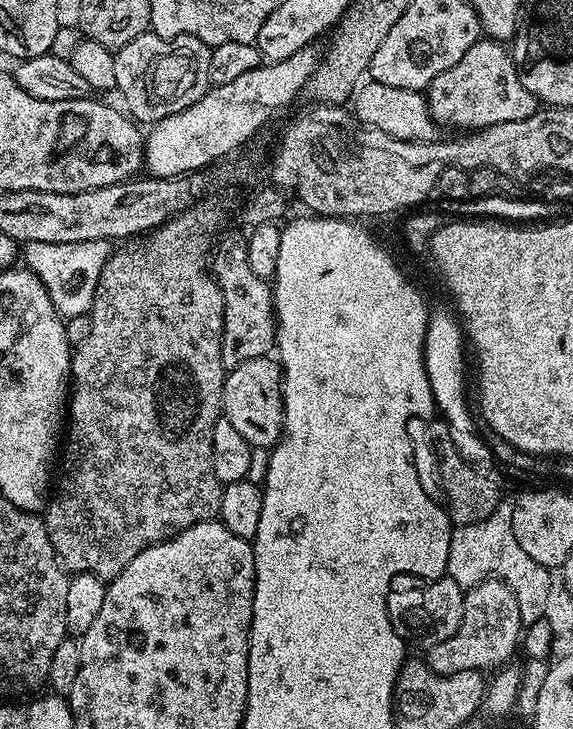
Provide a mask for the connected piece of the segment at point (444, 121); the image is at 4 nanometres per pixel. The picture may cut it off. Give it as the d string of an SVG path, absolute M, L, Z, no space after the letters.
M481 38L474 42L474 46L470 46L470 50L466 50L466 54L462 54L462 62L458 62L454 66L450 66L450 70L442 70L442 74L438 74L438 78L434 78L434 82L430 82L426 89L428 97L428 109L430 114L436 119L437 124L452 128L460 128L456 130L475 130L478 128L489 128L492 124L498 122L518 122L518 118L530 118L530 114L538 111L538 101L534 94L530 94L530 90L526 90L526 86L522 86L522 78L518 78L518 70L516 64L512 61L511 51L501 41L491 38Z

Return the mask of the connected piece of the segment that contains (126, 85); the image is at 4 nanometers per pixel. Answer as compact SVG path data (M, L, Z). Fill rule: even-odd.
M151 30L115 49L115 91L124 99L127 115L141 125L151 126L170 114L186 110L186 106L194 106L212 84L211 53L209 45L193 36L175 36L167 40Z

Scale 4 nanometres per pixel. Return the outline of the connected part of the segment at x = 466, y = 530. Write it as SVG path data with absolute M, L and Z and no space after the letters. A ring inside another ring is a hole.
M501 502L494 514L490 514L490 518L482 522L453 527L446 574L465 590L493 578L506 582L506 586L514 590L514 598L518 600L521 625L527 626L545 619L546 602L554 576L549 569L534 562L534 558L530 558L530 554L526 554L522 546L518 546L518 538L514 538L511 503Z

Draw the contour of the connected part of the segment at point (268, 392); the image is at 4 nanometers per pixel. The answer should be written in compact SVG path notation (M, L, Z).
M259 356L254 358L250 362L242 362L237 368L231 369L224 377L224 389L222 390L222 402L220 403L222 409L223 419L230 422L230 426L234 426L234 430L238 430L238 434L242 434L242 438L246 438L246 442L252 445L253 449L270 450L280 440L280 433L282 431L282 425L284 422L284 398L282 395L282 373L280 370L279 363L275 359L269 358L268 356Z

